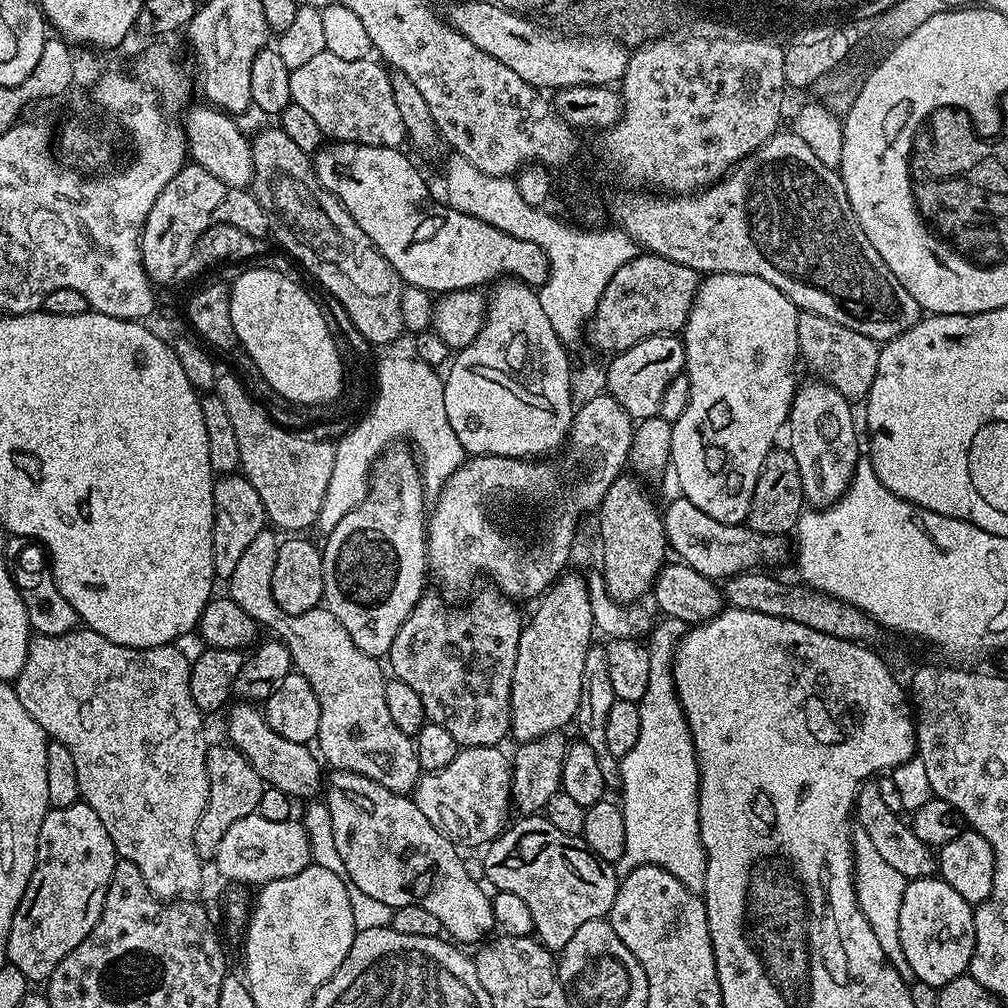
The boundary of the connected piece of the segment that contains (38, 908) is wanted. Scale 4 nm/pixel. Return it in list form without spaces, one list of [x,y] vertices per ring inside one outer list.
[[[77,802],[61,808],[49,807],[42,830],[38,830],[38,850],[32,877],[10,922],[7,963],[18,966],[29,982],[47,981],[54,966],[58,966],[58,962],[62,962],[62,958],[66,958],[66,954],[70,954],[70,950],[74,950],[74,946],[78,946],[78,942],[82,942],[82,938],[86,938],[100,920],[117,859],[116,847],[110,834],[106,834],[106,826],[102,826],[102,818],[98,818],[88,804]]]

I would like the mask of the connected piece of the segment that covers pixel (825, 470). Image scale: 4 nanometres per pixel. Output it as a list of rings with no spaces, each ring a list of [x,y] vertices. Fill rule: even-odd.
[[[812,382],[816,384],[804,384],[801,383],[796,390],[796,397],[792,400],[792,415],[789,416],[787,427],[792,428],[792,441],[790,441],[790,447],[794,458],[798,462],[798,474],[802,474],[802,490],[804,491],[805,501],[813,509],[828,508],[834,502],[838,502],[844,496],[844,491],[852,484],[852,475],[856,472],[856,466],[862,459],[862,453],[860,453],[860,440],[856,437],[856,420],[852,417],[853,405],[842,394],[838,394],[838,390],[834,390],[830,385],[823,382]]]

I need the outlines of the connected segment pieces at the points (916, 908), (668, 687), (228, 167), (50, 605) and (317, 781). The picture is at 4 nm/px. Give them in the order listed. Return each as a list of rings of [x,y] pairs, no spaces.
[[[939,878],[907,881],[902,894],[902,910],[898,913],[898,934],[902,938],[902,950],[906,953],[906,962],[910,962],[917,980],[939,989],[946,982],[965,975],[968,964],[972,961],[976,941],[973,905],[968,904],[966,898],[958,894],[958,890],[954,890]]]
[[[667,618],[661,619],[661,621],[661,624],[653,630],[652,637],[646,640],[648,657],[650,658],[650,682],[646,682],[646,694],[642,694],[642,698],[638,701],[640,706],[638,710],[638,740],[631,747],[630,754],[619,757],[620,787],[618,792],[619,795],[624,795],[622,807],[624,810],[624,821],[626,822],[626,850],[622,850],[622,858],[618,858],[618,862],[614,867],[617,877],[623,878],[626,874],[630,874],[630,870],[634,870],[643,864],[658,866],[670,874],[674,874],[674,878],[678,878],[678,882],[686,885],[691,892],[700,894],[703,893],[704,883],[706,882],[706,854],[700,841],[700,818],[698,816],[698,806],[700,805],[700,767],[696,761],[696,751],[694,750],[692,735],[688,729],[688,719],[685,718],[680,700],[676,696],[676,683],[672,677],[672,659],[676,656],[676,648],[680,644],[680,639],[688,633],[690,625],[681,620],[669,620]]]
[[[215,106],[203,107],[189,107],[183,113],[185,116],[184,120],[182,119],[182,127],[184,138],[188,141],[191,163],[202,166],[202,170],[210,170],[210,174],[214,174],[214,178],[222,178],[226,186],[248,188],[253,181],[252,146],[249,137],[244,137],[243,130],[232,121],[235,119],[229,113]]]
[[[9,535],[7,539],[8,541],[2,544],[2,551],[6,554],[14,586],[26,606],[29,629],[37,636],[57,636],[73,631],[78,624],[76,611],[74,606],[70,606],[70,602],[66,602],[66,598],[62,598],[52,577],[45,549],[37,541],[26,536]]]
[[[236,702],[227,709],[227,712],[229,736],[227,739],[233,748],[237,748],[245,756],[250,766],[258,770],[267,787],[282,790],[293,798],[312,796],[319,788],[321,791],[321,761],[309,745],[290,742],[290,738],[282,738],[282,734],[274,734],[274,730],[264,718],[263,711],[255,703]]]

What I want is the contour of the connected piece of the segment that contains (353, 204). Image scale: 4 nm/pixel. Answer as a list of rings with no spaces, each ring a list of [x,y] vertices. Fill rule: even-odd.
[[[332,142],[315,153],[314,167],[321,186],[342,202],[350,218],[354,218],[354,222],[362,226],[366,238],[370,238],[370,242],[374,242],[386,262],[394,266],[405,285],[413,284],[427,292],[443,294],[463,288],[479,289],[484,286],[480,284],[487,280],[496,282],[501,278],[518,279],[536,290],[547,282],[550,262],[542,246],[514,238],[478,218],[470,218],[470,214],[449,208],[447,203],[440,201],[439,204],[428,193],[428,184],[424,181],[423,174],[402,153],[400,148]]]

